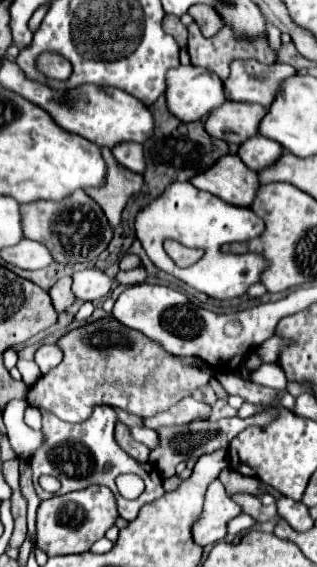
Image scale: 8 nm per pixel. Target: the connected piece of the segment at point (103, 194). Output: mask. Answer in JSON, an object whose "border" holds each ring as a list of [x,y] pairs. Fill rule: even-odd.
{"border":[[[102,148],[102,156],[106,156],[108,164],[108,174],[106,174],[106,184],[102,188],[88,188],[86,192],[98,202],[98,206],[104,210],[108,222],[112,228],[120,226],[122,212],[128,204],[128,200],[142,190],[144,178],[140,174],[134,174],[126,168],[122,168],[112,152],[108,148]]]}

